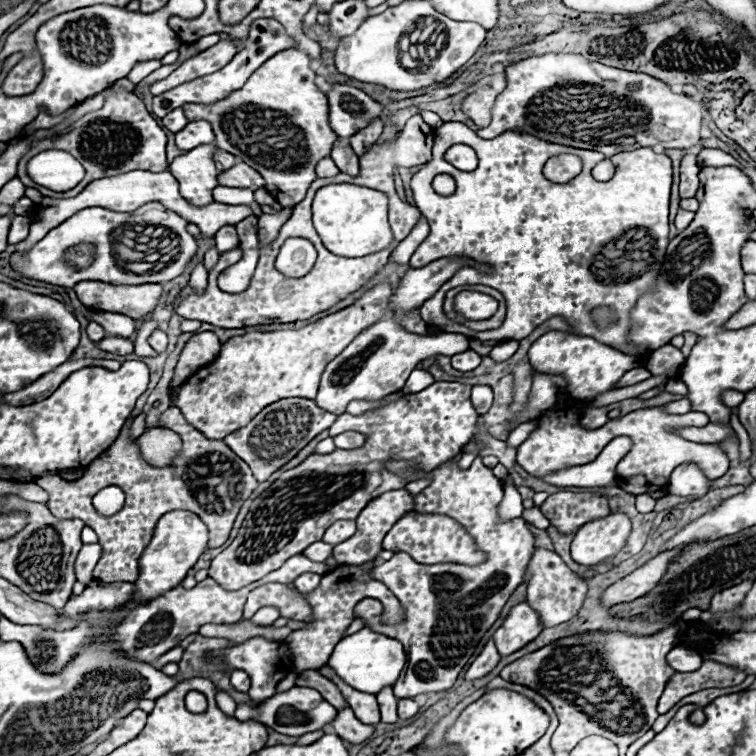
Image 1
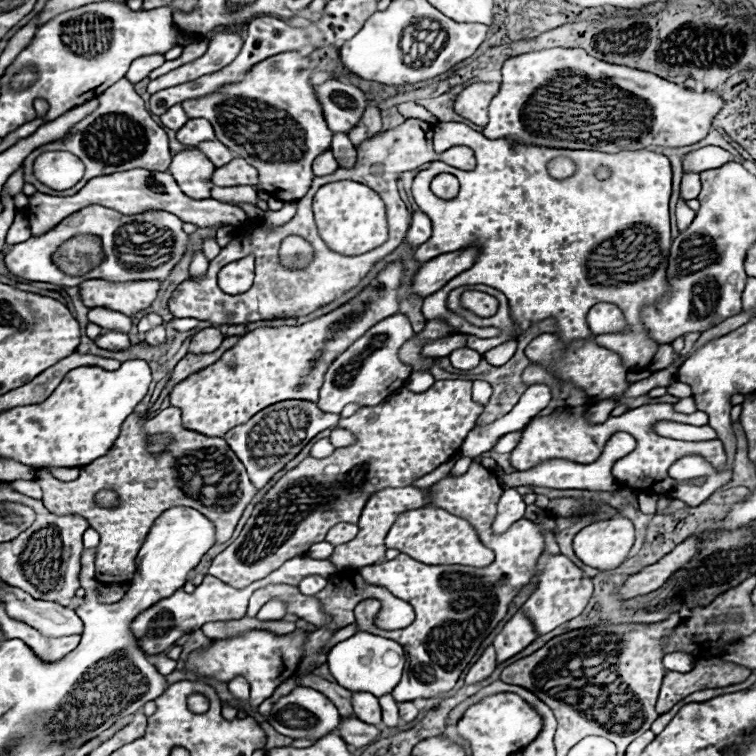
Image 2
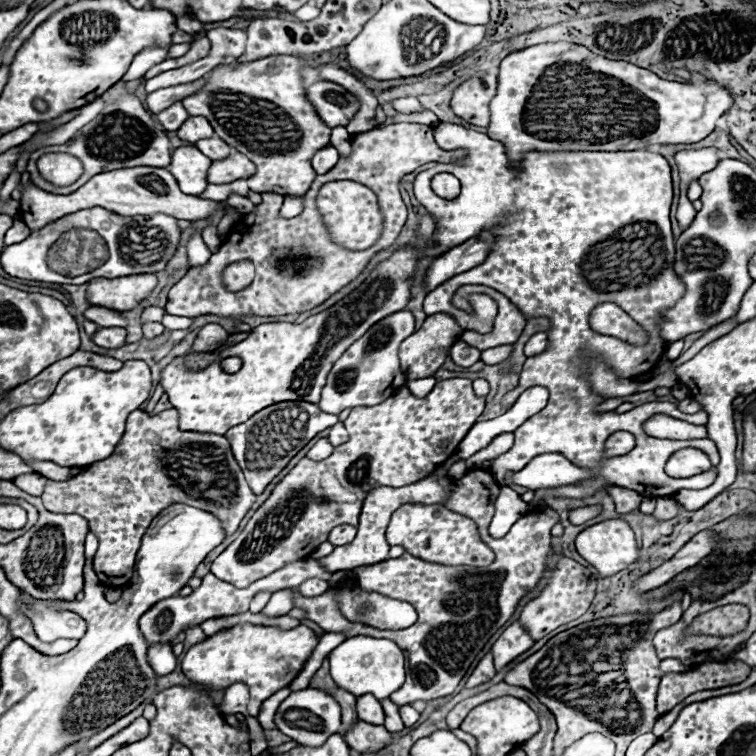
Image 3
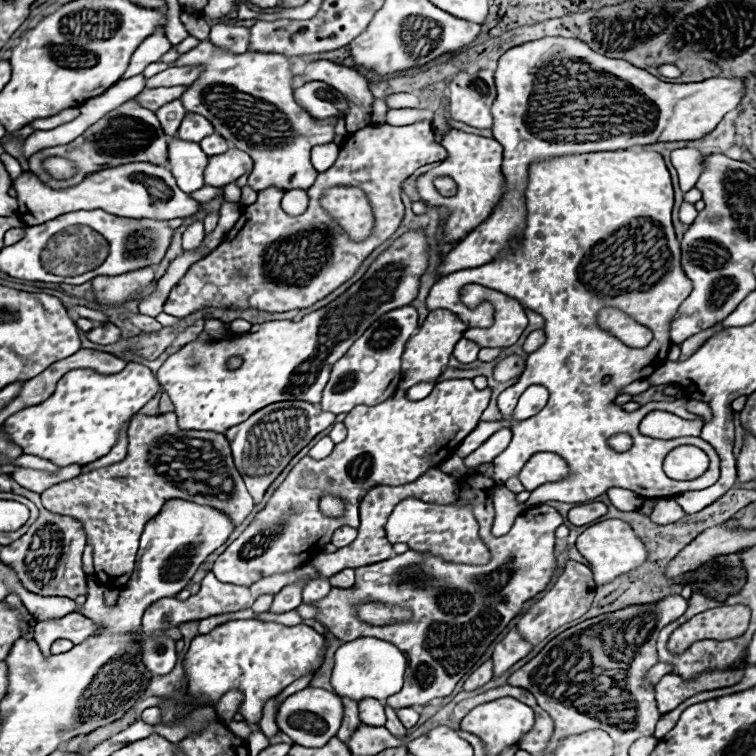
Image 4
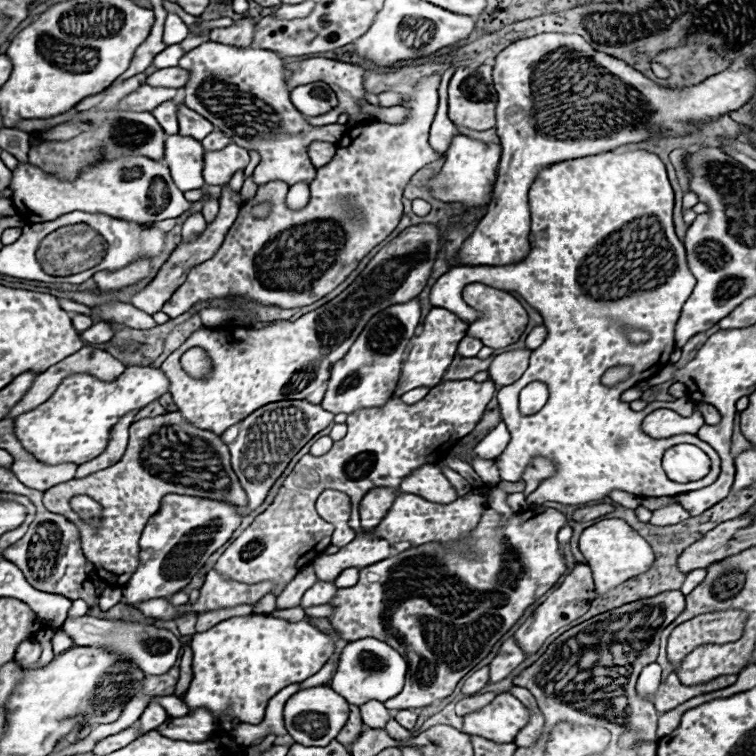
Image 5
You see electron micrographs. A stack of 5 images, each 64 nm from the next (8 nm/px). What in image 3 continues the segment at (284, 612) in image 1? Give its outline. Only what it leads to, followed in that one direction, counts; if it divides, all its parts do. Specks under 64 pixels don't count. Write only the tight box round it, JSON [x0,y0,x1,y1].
[250,468,558,706]

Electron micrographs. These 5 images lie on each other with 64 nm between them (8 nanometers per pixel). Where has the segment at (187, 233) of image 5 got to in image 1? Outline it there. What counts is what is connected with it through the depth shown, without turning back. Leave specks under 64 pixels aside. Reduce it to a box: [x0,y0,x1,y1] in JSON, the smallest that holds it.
[188,264,208,294]

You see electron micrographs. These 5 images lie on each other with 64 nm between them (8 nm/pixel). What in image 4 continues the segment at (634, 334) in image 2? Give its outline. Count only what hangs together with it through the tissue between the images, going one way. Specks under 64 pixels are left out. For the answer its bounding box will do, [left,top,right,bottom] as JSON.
[416,128,720,508]

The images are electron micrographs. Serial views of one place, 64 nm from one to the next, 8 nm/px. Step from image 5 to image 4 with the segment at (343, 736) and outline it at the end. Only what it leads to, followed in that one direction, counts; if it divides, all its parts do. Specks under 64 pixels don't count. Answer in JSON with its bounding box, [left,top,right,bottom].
[338,696,360,742]

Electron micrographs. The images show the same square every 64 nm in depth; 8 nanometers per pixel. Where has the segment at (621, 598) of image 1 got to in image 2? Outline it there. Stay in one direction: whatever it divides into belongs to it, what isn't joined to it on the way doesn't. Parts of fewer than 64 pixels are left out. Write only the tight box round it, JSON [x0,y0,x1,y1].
[616,538,700,600]

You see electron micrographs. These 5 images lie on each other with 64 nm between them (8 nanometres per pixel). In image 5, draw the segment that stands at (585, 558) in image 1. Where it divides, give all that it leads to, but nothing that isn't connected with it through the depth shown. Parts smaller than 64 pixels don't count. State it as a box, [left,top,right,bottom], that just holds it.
[580,518,654,594]

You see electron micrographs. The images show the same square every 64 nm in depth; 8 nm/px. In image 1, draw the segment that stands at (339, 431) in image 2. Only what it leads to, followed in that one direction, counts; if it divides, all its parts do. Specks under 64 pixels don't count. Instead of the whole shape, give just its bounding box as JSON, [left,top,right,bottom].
[334,432,366,450]

